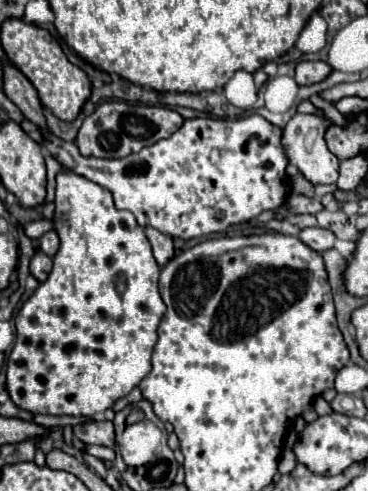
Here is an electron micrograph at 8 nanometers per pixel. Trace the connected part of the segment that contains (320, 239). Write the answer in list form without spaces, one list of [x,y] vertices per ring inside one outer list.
[[[308,227],[308,229],[302,229],[302,231],[298,233],[298,239],[300,239],[302,243],[306,243],[308,247],[312,247],[314,251],[318,251],[318,253],[334,247],[334,233],[328,231],[328,229]]]

